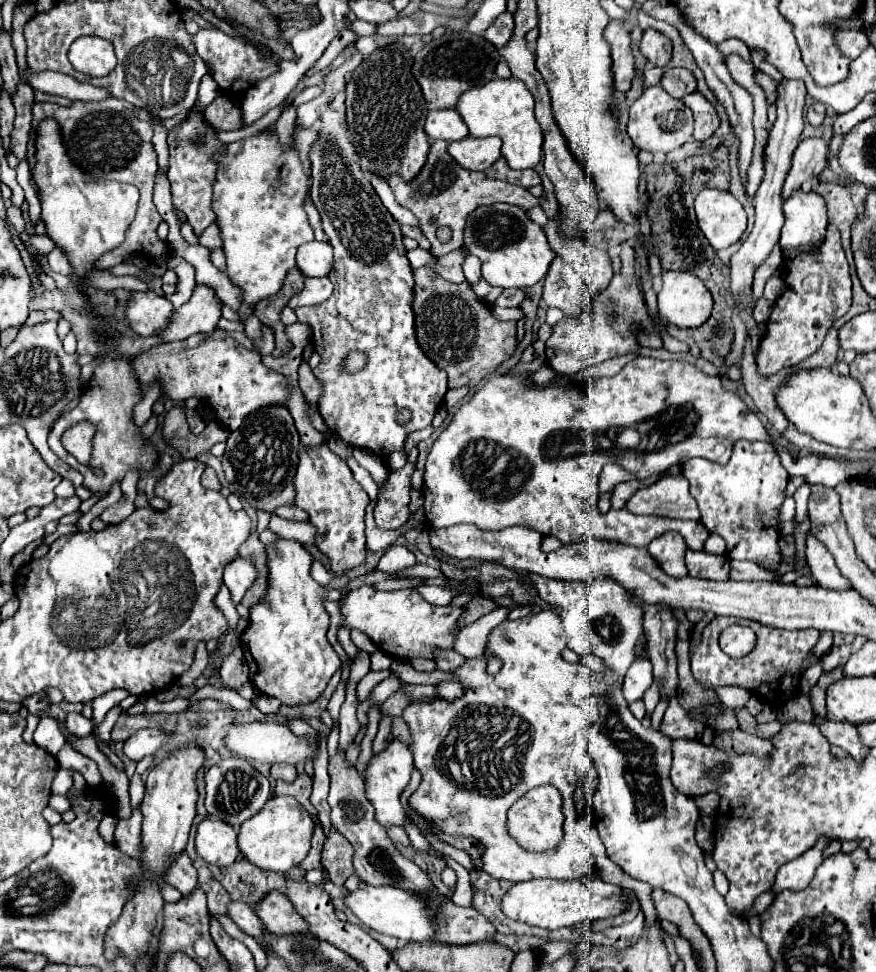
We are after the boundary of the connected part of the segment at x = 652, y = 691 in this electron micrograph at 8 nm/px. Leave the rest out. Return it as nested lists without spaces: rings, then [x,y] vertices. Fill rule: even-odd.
[[[653,683],[653,685],[645,691],[643,701],[645,701],[645,707],[647,707],[647,717],[643,719],[643,725],[647,725],[647,723],[649,723],[649,717],[651,717],[651,713],[653,713],[653,709],[655,709],[655,705],[659,703],[659,683]]]

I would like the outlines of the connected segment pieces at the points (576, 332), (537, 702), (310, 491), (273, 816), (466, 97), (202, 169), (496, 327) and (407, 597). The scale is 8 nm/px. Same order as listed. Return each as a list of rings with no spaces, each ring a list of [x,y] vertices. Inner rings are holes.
[[[623,243],[621,245],[621,271],[619,275],[615,275],[609,283],[609,287],[597,295],[593,309],[581,313],[577,319],[563,319],[553,327],[551,337],[547,339],[547,365],[559,375],[575,375],[591,365],[603,363],[611,357],[617,355],[627,355],[627,353],[635,353],[639,349],[639,343],[635,339],[635,335],[631,333],[631,323],[639,323],[643,329],[647,331],[655,331],[655,325],[651,323],[645,303],[643,303],[643,295],[639,289],[639,283],[635,279],[635,269],[633,269],[633,259],[635,251],[631,245]]]
[[[547,609],[547,611],[539,611],[539,613],[529,613],[527,617],[523,619],[517,619],[517,621],[503,621],[499,627],[495,627],[489,635],[489,651],[497,653],[501,659],[503,659],[503,667],[497,675],[487,675],[485,671],[485,663],[487,663],[487,657],[483,655],[481,659],[467,659],[463,667],[459,667],[455,673],[459,675],[461,683],[467,687],[467,693],[457,699],[455,703],[449,703],[449,701],[433,701],[433,703],[417,703],[417,705],[409,705],[405,711],[403,711],[403,717],[407,719],[409,727],[411,727],[411,735],[413,735],[413,745],[411,745],[411,751],[413,751],[413,757],[415,757],[415,767],[423,773],[423,781],[419,785],[419,789],[413,793],[413,797],[409,797],[409,803],[411,807],[425,819],[431,819],[435,821],[445,833],[449,835],[473,835],[477,837],[479,841],[485,843],[487,851],[483,855],[483,871],[489,873],[491,877],[497,877],[497,879],[509,879],[509,881],[527,881],[527,879],[539,879],[539,877],[551,877],[551,879],[559,879],[559,881],[571,881],[571,879],[579,879],[579,877],[585,877],[585,875],[591,875],[595,871],[595,857],[591,855],[591,851],[587,849],[587,845],[583,845],[577,835],[575,835],[575,821],[577,821],[577,813],[575,805],[573,805],[573,791],[576,790],[578,785],[581,785],[583,781],[587,780],[587,777],[591,773],[597,775],[595,766],[588,774],[580,773],[576,769],[573,769],[569,765],[569,757],[571,757],[571,745],[573,745],[573,739],[575,739],[575,733],[589,727],[591,723],[595,723],[595,719],[599,717],[599,711],[597,711],[597,699],[593,695],[595,691],[595,685],[597,685],[597,679],[595,679],[595,673],[591,673],[587,667],[579,665],[579,663],[567,663],[563,661],[561,657],[561,651],[565,649],[567,641],[565,641],[565,635],[563,635],[563,627],[561,627],[561,619],[555,611]],[[539,785],[553,785],[561,797],[563,797],[563,815],[567,815],[565,819],[565,835],[563,839],[559,841],[559,845],[555,849],[549,849],[549,851],[543,851],[543,853],[535,853],[535,851],[527,851],[523,849],[509,833],[507,833],[507,811],[509,807],[519,799],[523,797],[529,789],[533,787],[539,787]]]
[[[329,445],[303,447],[299,453],[299,465],[295,475],[295,507],[309,515],[309,523],[315,525],[315,547],[329,559],[329,569],[335,577],[349,573],[359,567],[365,557],[365,507],[369,497],[363,487],[355,481],[347,463],[335,455]]]
[[[289,795],[271,797],[271,801],[267,801],[267,805],[255,817],[247,819],[241,825],[239,849],[245,855],[245,859],[257,865],[259,869],[287,873],[289,869],[297,867],[307,857],[311,849],[313,829],[315,825],[301,803],[297,803]]]
[[[493,79],[483,87],[471,89],[463,93],[457,103],[457,111],[469,127],[469,135],[473,137],[489,137],[497,135],[503,141],[503,157],[509,161],[511,169],[529,169],[535,167],[541,159],[543,131],[533,115],[535,101],[523,81],[511,79]]]
[[[201,113],[191,115],[183,125],[179,125],[169,135],[169,149],[171,149],[171,163],[169,163],[169,183],[171,183],[171,195],[173,205],[185,213],[189,225],[193,227],[193,233],[199,237],[213,221],[215,213],[211,211],[211,183],[215,181],[217,163],[211,161],[211,155],[221,151],[225,145],[215,139],[215,131],[203,121]]]
[[[431,265],[413,271],[413,313],[415,335],[419,347],[427,357],[449,375],[449,385],[479,385],[517,349],[515,321],[499,321],[491,307],[483,303],[469,287],[469,283],[455,285],[439,277]]]
[[[363,585],[351,591],[341,605],[343,625],[367,633],[373,643],[395,659],[435,659],[437,649],[453,649],[455,635],[459,633],[459,617],[465,607],[437,607],[427,603],[417,591],[375,591],[371,585]]]

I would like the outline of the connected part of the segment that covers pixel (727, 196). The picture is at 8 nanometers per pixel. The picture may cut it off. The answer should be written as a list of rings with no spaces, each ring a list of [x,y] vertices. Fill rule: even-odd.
[[[703,189],[695,197],[694,209],[699,229],[717,251],[737,243],[745,233],[747,213],[729,191]]]

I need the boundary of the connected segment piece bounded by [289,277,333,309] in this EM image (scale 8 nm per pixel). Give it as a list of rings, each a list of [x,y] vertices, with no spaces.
[[[321,277],[321,279],[305,279],[305,287],[301,293],[297,293],[291,301],[289,307],[301,307],[301,305],[317,305],[325,299],[329,299],[333,293],[333,283],[329,281],[329,277]]]

